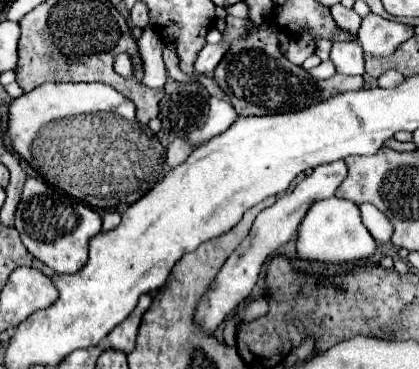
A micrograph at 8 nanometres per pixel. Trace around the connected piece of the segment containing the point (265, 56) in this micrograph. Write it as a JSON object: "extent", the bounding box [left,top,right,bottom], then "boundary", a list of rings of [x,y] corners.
{"extent":[214,23,364,115],"boundary":[[[262,23],[256,33],[236,39],[214,71],[214,79],[232,101],[238,115],[276,115],[286,111],[300,111],[318,101],[326,101],[334,95],[364,87],[364,77],[358,75],[334,75],[324,81],[312,79],[304,67],[290,63],[280,53],[276,35],[278,27],[274,23]]]}

